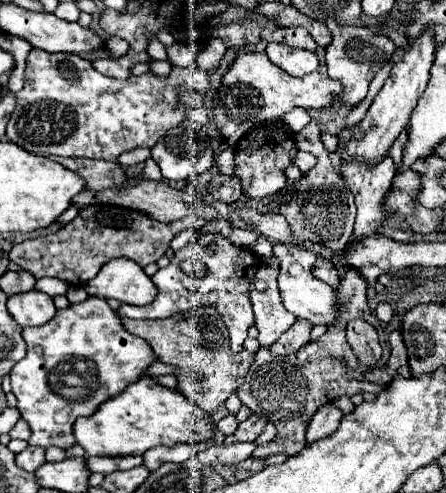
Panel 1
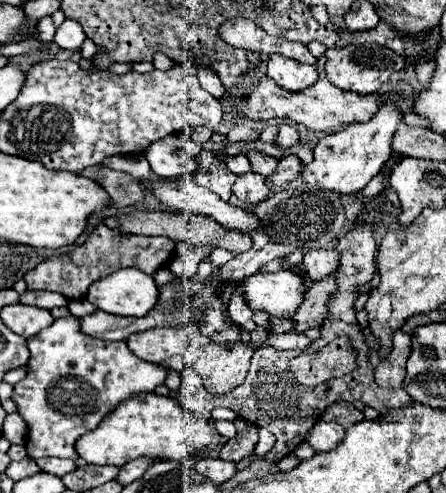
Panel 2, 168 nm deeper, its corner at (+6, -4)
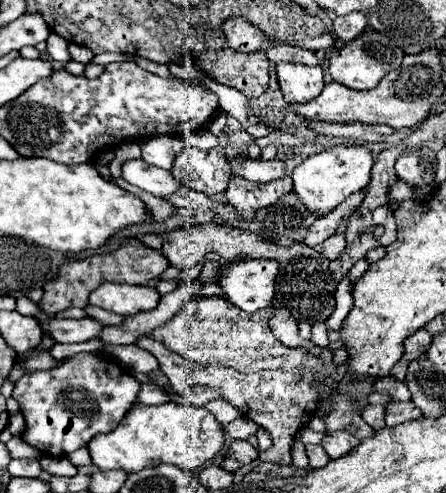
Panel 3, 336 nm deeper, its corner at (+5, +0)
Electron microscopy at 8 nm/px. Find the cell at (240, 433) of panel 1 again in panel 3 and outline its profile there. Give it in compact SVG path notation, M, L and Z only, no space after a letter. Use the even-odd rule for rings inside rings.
M235 440L229 448L229 454L225 454L221 466L225 466L229 472L235 472L237 468L253 462L259 458L259 450L253 448L247 440Z

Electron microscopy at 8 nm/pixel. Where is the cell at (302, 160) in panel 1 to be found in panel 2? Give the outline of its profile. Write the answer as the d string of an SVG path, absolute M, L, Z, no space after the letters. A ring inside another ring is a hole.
M288 154L288 156L282 156L278 160L278 166L276 166L276 172L268 178L268 188L270 192L278 192L284 188L284 184L292 182L298 178L300 174L300 158L296 154Z

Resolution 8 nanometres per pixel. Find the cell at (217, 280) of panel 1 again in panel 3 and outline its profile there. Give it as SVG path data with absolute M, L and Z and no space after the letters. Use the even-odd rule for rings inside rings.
M79 318L79 320L51 320L47 324L41 324L43 332L55 338L55 342L61 344L73 344L73 342L87 342L95 338L105 326L95 318Z

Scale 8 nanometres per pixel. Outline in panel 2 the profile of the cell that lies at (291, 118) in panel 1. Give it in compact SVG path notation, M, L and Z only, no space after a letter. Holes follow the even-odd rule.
M280 124L278 126L278 134L276 134L276 146L280 148L292 148L298 142L298 132L294 126L290 124Z

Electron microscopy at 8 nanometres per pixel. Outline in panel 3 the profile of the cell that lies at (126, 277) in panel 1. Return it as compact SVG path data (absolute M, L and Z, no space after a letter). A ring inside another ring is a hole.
M105 282L91 292L89 302L101 308L107 308L121 316L131 316L143 310L153 310L159 302L159 292L149 286L131 286Z

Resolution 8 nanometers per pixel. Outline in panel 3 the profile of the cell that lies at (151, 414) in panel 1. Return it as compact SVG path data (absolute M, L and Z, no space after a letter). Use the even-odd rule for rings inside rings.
M163 402L159 406L133 406L113 432L93 436L93 440L87 444L87 450L93 464L101 470L123 468L131 474L147 466L167 463L175 464L185 472L193 472L213 460L223 444L223 428L207 408Z

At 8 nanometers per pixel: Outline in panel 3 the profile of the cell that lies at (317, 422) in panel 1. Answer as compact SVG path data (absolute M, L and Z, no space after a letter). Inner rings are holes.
M337 430L337 432L331 432L331 434L325 434L321 446L325 448L325 452L331 456L331 458L339 458L339 456L345 456L351 448L355 448L359 444L359 438L353 436L351 432L347 430Z

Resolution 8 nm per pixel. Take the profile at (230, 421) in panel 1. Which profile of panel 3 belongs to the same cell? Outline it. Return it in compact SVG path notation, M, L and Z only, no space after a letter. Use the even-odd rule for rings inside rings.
M241 416L241 418L237 418L235 422L229 422L229 424L225 424L223 426L223 430L231 436L231 438L235 438L235 440L247 440L251 434L255 434L257 432L257 424L253 424L253 420L247 420L245 416Z

